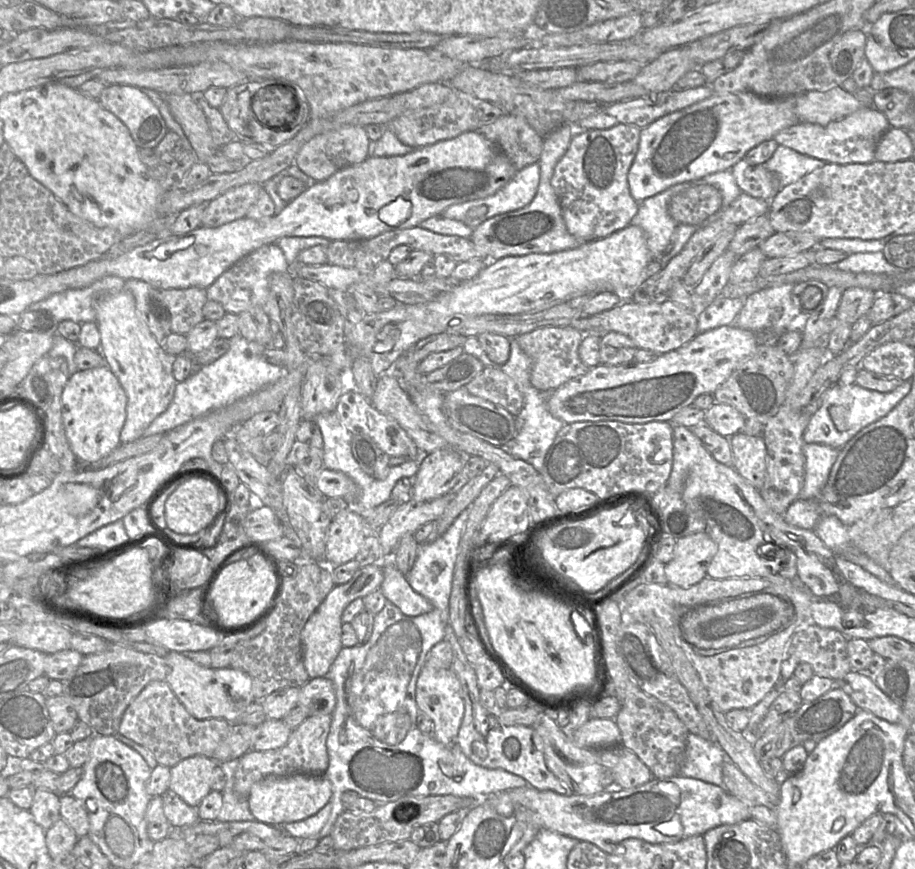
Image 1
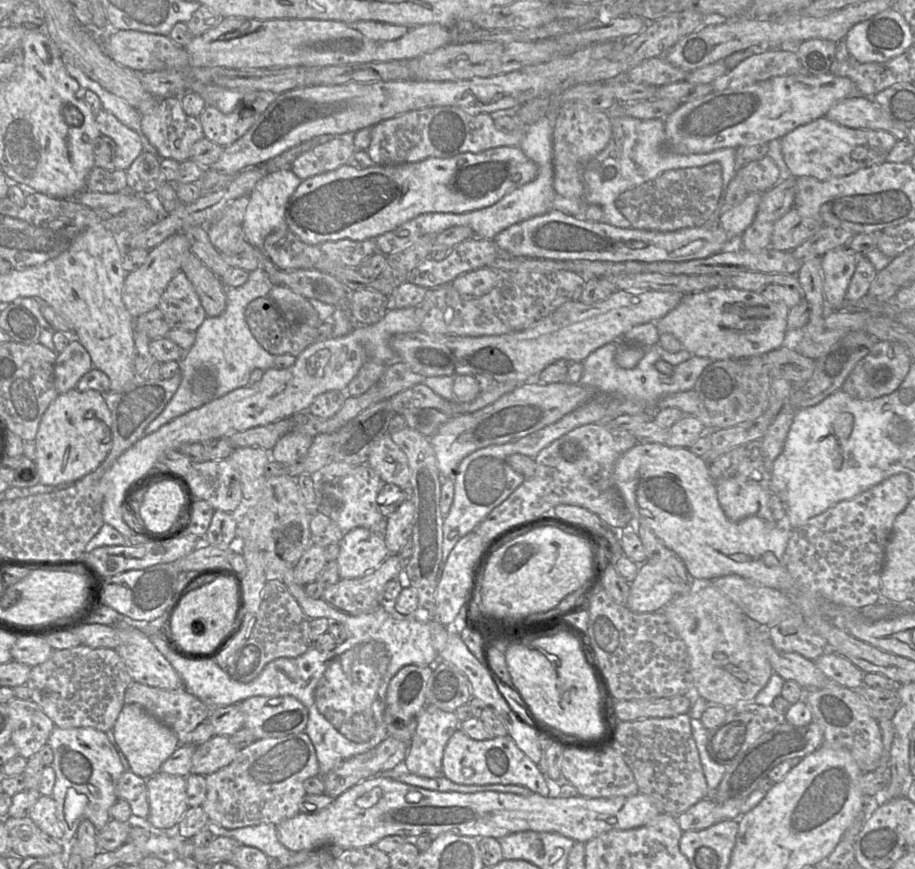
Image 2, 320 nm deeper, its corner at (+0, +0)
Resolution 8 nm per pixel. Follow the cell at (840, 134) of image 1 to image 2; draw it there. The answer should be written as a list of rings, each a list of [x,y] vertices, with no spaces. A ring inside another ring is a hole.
[[[824,116],[795,128],[780,141],[782,156],[791,176],[810,176],[826,181],[885,162],[898,140],[884,130],[853,129],[839,125]]]

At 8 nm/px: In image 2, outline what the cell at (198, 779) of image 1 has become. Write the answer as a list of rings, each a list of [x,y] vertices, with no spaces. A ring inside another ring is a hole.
[[[157,772],[146,779],[150,812],[147,821],[157,831],[174,831],[189,808],[186,777]]]

